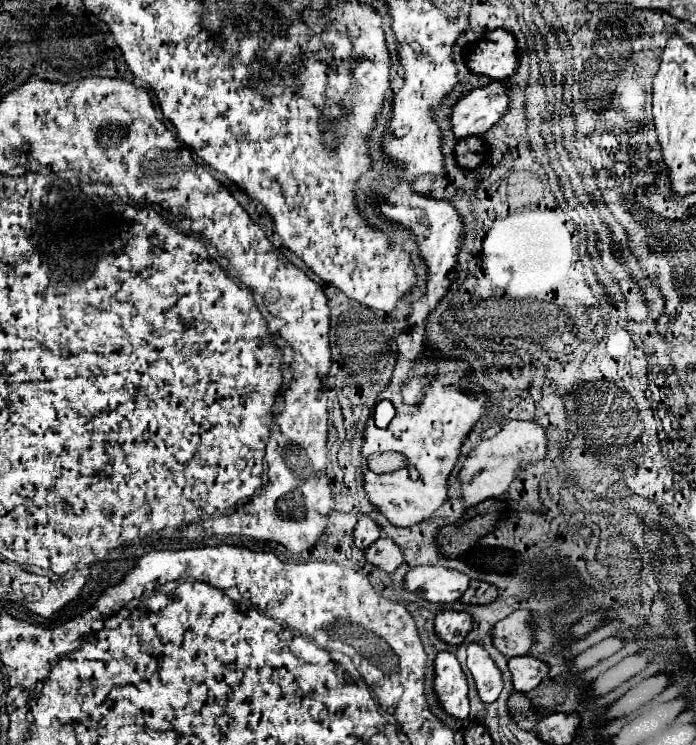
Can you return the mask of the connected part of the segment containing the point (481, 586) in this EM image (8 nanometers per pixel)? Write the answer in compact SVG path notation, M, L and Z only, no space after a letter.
M471 581L469 589L461 597L461 601L485 605L485 603L493 603L497 597L499 597L499 589L495 585L485 583L485 581Z

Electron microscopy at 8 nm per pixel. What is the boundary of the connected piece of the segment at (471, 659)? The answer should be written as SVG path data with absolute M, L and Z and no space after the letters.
M479 641L467 645L467 667L475 677L481 699L485 703L495 701L503 691L503 673Z

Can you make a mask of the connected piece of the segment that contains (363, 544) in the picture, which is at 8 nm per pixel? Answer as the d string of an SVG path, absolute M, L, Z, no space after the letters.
M361 515L355 525L355 545L359 549L367 549L373 541L381 537L383 529L371 515Z

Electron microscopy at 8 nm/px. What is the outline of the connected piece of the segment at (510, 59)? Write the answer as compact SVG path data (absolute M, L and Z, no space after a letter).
M495 29L473 47L467 61L473 73L489 75L491 79L507 79L519 69L521 53L517 39L507 29Z

